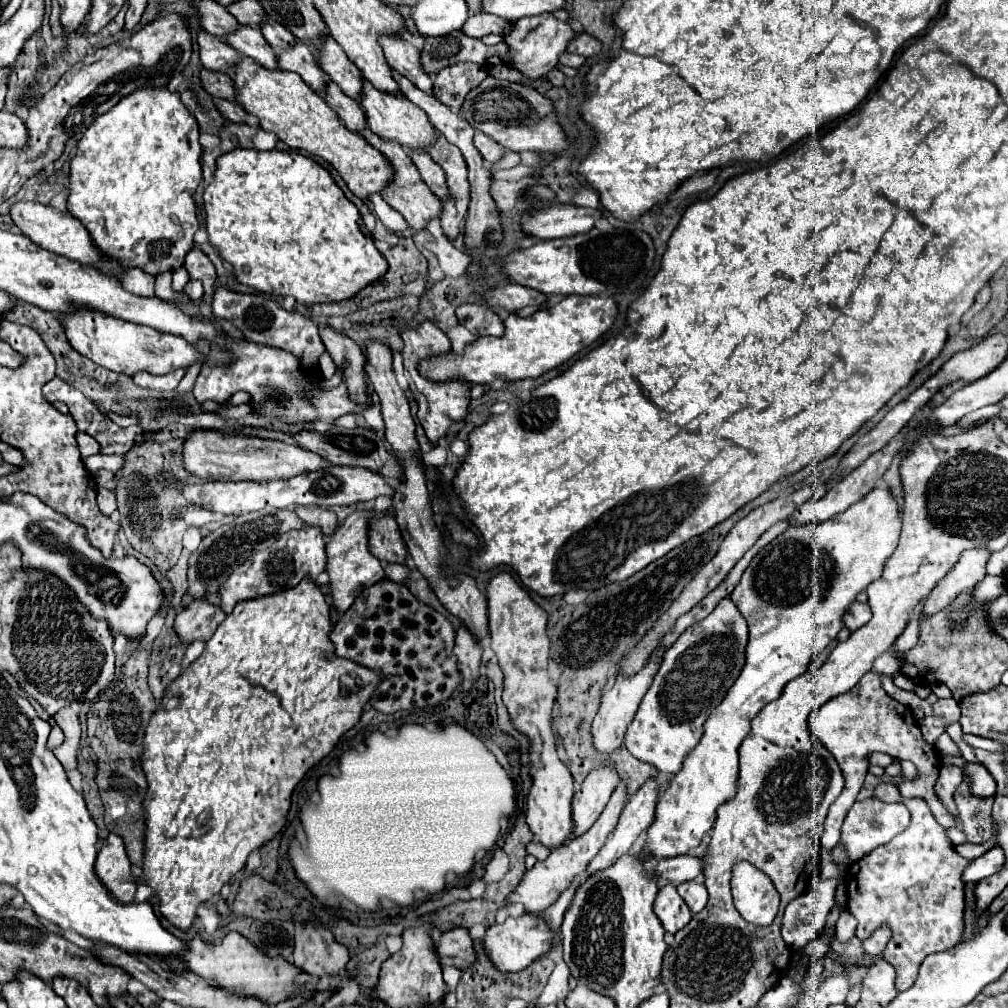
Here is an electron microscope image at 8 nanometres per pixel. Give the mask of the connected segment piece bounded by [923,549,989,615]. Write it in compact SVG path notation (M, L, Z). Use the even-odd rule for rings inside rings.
M987 549L965 551L965 555L961 555L957 565L933 587L931 595L925 599L923 607L925 615L941 611L945 605L949 605L951 599L955 599L955 595L973 589L987 575L985 571L987 559L989 559Z

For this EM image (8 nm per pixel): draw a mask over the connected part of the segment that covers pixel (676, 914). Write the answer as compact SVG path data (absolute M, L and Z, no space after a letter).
M667 883L659 889L653 909L667 933L677 933L691 919L691 911L689 911L687 903L681 899L675 885L671 885L671 883Z

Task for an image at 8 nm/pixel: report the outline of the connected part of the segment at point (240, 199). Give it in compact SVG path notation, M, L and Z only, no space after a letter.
M233 149L225 155L221 155L217 159L217 171L213 177L213 183L207 185L205 193L205 211L207 211L207 231L209 231L209 241L213 245L219 247L219 253L225 261L229 261L235 269L235 277L239 283L249 285L261 293L271 293L271 295L291 295L297 299L297 303L303 305L315 305L315 303L335 303L335 301L345 301L351 299L353 295L357 295L357 291L365 289L367 285L375 283L377 279L385 277L387 273L387 261L385 257L377 251L375 243L373 243L373 235L367 231L367 227L361 221L359 209L345 197L345 193L341 191L341 187L333 181L331 173L319 165L317 161L313 161L311 157L305 157L301 153L295 151L259 151L259 149Z

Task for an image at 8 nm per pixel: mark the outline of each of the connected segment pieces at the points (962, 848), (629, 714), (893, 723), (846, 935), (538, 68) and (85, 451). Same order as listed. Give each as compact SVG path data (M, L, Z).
M993 821L993 833L989 841L984 844L964 843L957 845L955 849L962 857L973 860L989 851L993 845L997 845L997 835L999 835L999 823Z
M661 643L651 651L651 655L647 657L645 665L641 667L641 671L633 673L633 675L617 675L615 677L615 683L611 689L607 689L601 697L601 709L597 711L595 719L593 719L593 745L597 751L601 753L611 753L615 751L617 747L623 745L623 737L625 737L625 731L627 731L627 725L633 721L633 715L637 713L637 707L643 699L643 695L647 693L647 689L651 687L651 681L655 677L655 673L659 671L661 663L663 663L663 655L665 655L667 647L663 647Z
M869 671L845 695L837 695L831 701L827 701L823 707L819 707L811 715L809 723L811 723L813 737L833 753L833 757L837 759L837 763L845 775L845 789L835 799L835 803L829 807L829 817L825 819L825 833L821 837L823 847L831 849L837 845L839 835L841 835L841 825L847 817L847 811L855 803L857 793L863 787L865 769L869 765L869 755L873 751L883 751L895 759L907 759L907 761L915 763L917 775L913 779L909 779L909 797L925 799L929 803L937 823L943 825L945 829L955 827L955 817L947 811L947 807L935 793L935 783L937 783L939 771L941 771L941 757L939 757L937 747L929 745L923 739L911 709L905 707L903 703L891 699L885 693L885 689L881 687L879 675L875 671Z
M843 913L841 919L837 921L837 933L835 933L837 939L839 939L841 943L847 943L849 939L853 939L855 927L857 927L857 923L853 923L853 917L851 917L849 913Z
M545 13L545 15L537 15L537 17L525 17L515 21L513 31L505 37L505 41L511 47L511 55L515 59L513 67L519 69L523 75L537 79L541 75L547 75L553 67L557 67L559 57L567 51L569 39L575 39L579 33L567 23L557 19L553 13Z
M77 433L77 443L79 443L83 459L101 451L101 445L95 439L89 439L89 435L85 435L85 433Z

